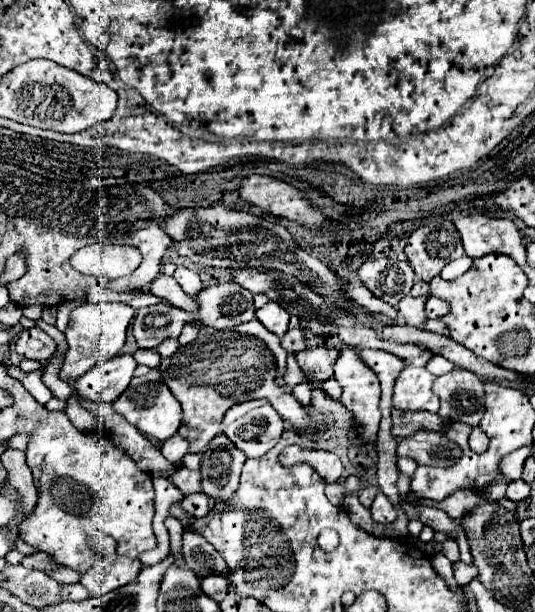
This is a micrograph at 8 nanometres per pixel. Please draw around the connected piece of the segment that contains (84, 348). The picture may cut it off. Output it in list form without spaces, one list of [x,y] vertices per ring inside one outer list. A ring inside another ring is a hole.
[[[87,301],[87,303],[83,303],[83,305],[79,305],[77,309],[71,311],[71,319],[69,319],[69,327],[65,331],[65,337],[57,327],[47,325],[41,319],[37,319],[35,323],[47,335],[57,339],[57,349],[65,351],[67,345],[69,345],[67,355],[65,355],[65,363],[61,367],[61,379],[69,381],[69,379],[81,377],[83,373],[87,373],[97,363],[107,361],[109,357],[115,357],[121,351],[121,347],[125,345],[125,331],[127,331],[127,325],[129,325],[133,313],[135,313],[135,309],[131,309],[125,303],[97,303],[95,305],[95,303]],[[65,339],[67,339],[67,343],[65,343]]]

